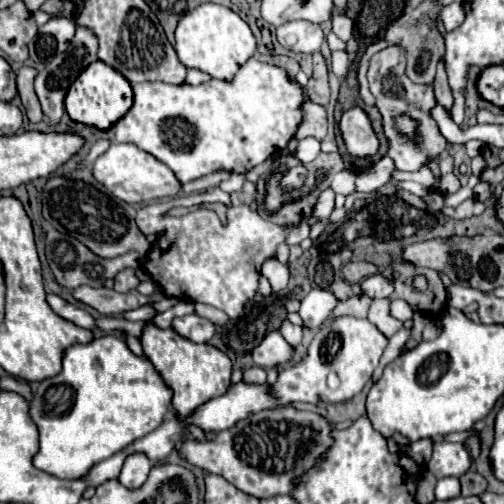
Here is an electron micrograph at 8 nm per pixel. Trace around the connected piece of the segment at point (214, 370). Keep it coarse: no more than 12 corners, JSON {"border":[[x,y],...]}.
{"border":[[154,321],[142,329],[144,355],[190,415],[224,395],[232,361]]}

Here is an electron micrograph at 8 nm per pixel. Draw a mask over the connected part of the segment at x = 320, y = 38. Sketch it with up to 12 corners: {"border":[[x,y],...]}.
{"border":[[284,23],[284,49],[314,53],[326,39],[314,23]]}

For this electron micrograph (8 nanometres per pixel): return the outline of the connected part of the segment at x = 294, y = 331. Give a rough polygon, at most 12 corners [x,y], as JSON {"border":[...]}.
{"border":[[284,321],[280,333],[293,347],[300,345],[303,329]]}

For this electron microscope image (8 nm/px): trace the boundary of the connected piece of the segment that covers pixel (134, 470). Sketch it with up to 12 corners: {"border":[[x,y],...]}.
{"border":[[130,455],[118,481],[126,489],[146,483],[152,463],[146,455]]}

